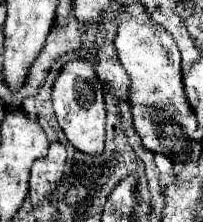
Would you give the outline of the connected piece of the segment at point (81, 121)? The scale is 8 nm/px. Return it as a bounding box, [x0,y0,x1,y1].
[52,59,106,155]

